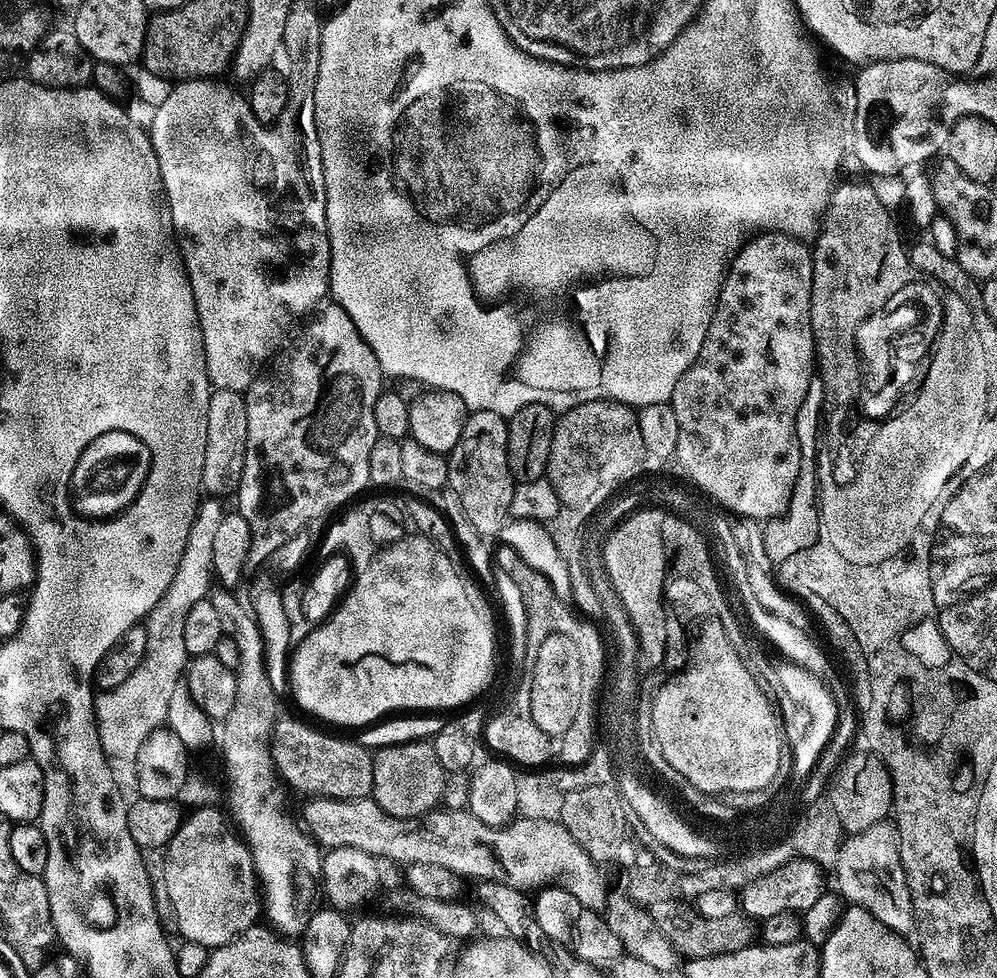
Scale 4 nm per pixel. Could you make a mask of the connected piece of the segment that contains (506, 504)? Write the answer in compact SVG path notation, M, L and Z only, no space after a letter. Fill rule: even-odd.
M490 410L472 412L448 458L448 488L458 494L470 526L485 538L499 537L510 520L510 498L517 481L508 465L508 420Z

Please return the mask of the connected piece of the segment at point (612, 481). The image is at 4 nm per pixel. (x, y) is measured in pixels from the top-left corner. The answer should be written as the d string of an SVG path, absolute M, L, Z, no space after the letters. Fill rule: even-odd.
M613 400L582 402L559 413L554 426L554 438L550 442L550 458L546 479L555 491L559 488L617 488L633 483L635 476L644 468L646 453L642 446L642 434L638 430L638 412L630 404Z

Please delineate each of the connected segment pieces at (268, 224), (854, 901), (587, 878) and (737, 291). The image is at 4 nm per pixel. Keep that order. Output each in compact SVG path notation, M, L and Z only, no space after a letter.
M296 40L296 100L288 100L286 110L282 110L280 119L271 126L250 118L245 97L241 93L239 96L230 85L219 84L220 80L216 78L181 80L173 83L165 100L152 112L154 114L150 135L154 154L158 154L158 166L162 174L164 193L170 206L172 227L179 233L180 255L184 257L184 269L188 275L190 290L194 294L194 306L198 310L208 383L215 390L245 392L255 382L261 369L277 355L278 349L285 343L284 335L287 334L288 327L299 316L307 317L321 303L319 300L323 296L327 297L330 292L328 282L330 238L326 226L326 178L322 170L322 146L318 142L316 124L312 121L314 86L318 82L316 60L322 62L322 43L316 44L316 40Z
M895 823L875 824L870 826L870 830L851 833L839 845L835 856L835 887L849 905L866 909L874 914L874 918L878 918L878 922L882 922L882 926L894 930L902 937L912 938L917 935L916 911L900 861L900 833L896 831Z
M312 798L304 808L303 823L313 840L321 849L354 846L354 850L366 850L366 854L377 860L392 859L396 865L425 864L426 866L446 866L446 870L456 872L459 876L471 878L476 882L493 880L506 886L514 886L521 890L539 890L545 886L561 888L574 898L583 908L600 910L607 905L610 889L604 885L604 876L598 864L587 856L586 852L565 830L563 825L551 818L523 819L517 818L502 828L491 828L474 818L471 812L433 810L421 818L398 818L386 814L382 806L371 798L363 800L326 800Z
M767 232L765 234L758 234L745 243L744 247L736 253L732 263L728 265L728 270L724 274L724 285L720 291L720 297L716 303L716 312L712 316L710 326L704 335L702 342L702 350L698 354L698 358L690 366L690 370L686 370L686 374L682 374L682 378L678 378L678 386L674 386L674 394L671 398L671 406L674 410L674 415L678 417L678 450L676 451L674 460L675 463L680 463L680 468L701 488L703 495L709 501L715 502L729 513L737 512L740 516L749 516L752 520L760 520L759 522L767 522L775 520L784 515L788 511L788 503L792 497L792 491L796 485L796 479L800 473L800 443L798 442L798 434L796 433L796 419L798 418L798 410L802 406L802 402L806 398L806 390L810 390L810 382L814 379L814 365L816 363L816 343L812 337L812 323L810 322L810 294L812 293L812 254L807 243L793 239L792 236L783 236L780 232Z

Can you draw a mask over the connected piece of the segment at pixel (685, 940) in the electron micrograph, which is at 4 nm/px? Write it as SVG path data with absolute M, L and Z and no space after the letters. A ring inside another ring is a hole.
M673 898L655 902L650 911L654 922L658 922L658 930L662 930L666 938L670 938L677 953L684 958L730 954L734 950L749 948L757 939L757 925L749 917L737 914L730 918L706 918L687 899Z

